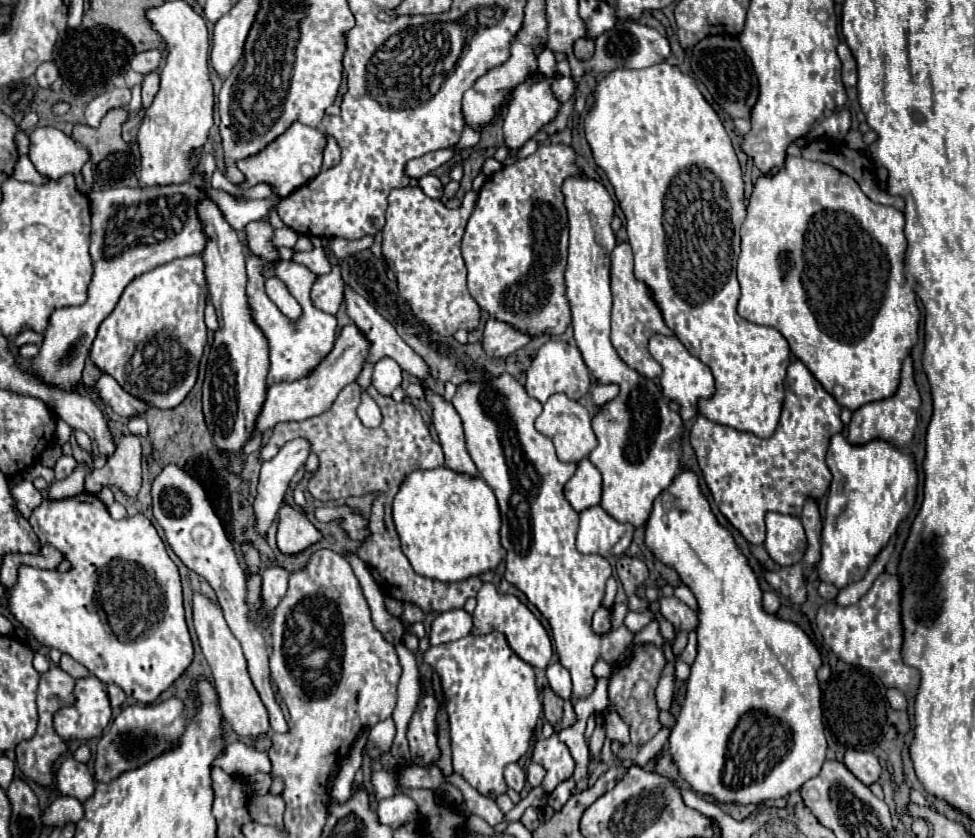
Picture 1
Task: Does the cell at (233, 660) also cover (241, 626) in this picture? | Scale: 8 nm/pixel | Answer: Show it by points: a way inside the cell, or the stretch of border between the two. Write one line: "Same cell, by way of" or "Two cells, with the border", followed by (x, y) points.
Two cells, with the border (216, 601), (223, 609), (225, 620), (231, 632), (241, 643), (243, 654), (247, 659), (251, 680), (261, 697), (261, 702), (267, 708), (271, 731)

